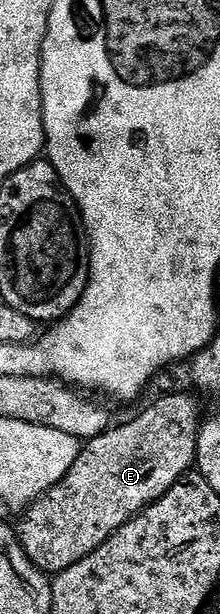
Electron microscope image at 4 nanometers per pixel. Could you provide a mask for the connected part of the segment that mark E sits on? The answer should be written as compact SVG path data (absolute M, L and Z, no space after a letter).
M178 391L175 395L160 396L151 407L144 408L135 419L128 420L123 427L111 426L104 434L96 436L95 439L85 440L81 453L76 457L76 465L72 465L72 469L68 469L68 473L60 482L52 489L48 489L48 493L41 495L32 506L21 512L22 520L17 520L18 539L32 562L51 577L59 575L64 569L76 565L76 561L84 561L84 557L88 557L88 553L96 553L96 549L100 549L100 545L104 545L104 541L108 541L108 537L112 537L112 533L116 533L128 520L135 519L145 507L151 507L156 501L160 501L160 497L164 497L164 493L168 493L168 489L172 489L172 485L176 485L195 466L198 458L198 431L202 427L203 418L204 411L198 408L197 401L192 396Z

